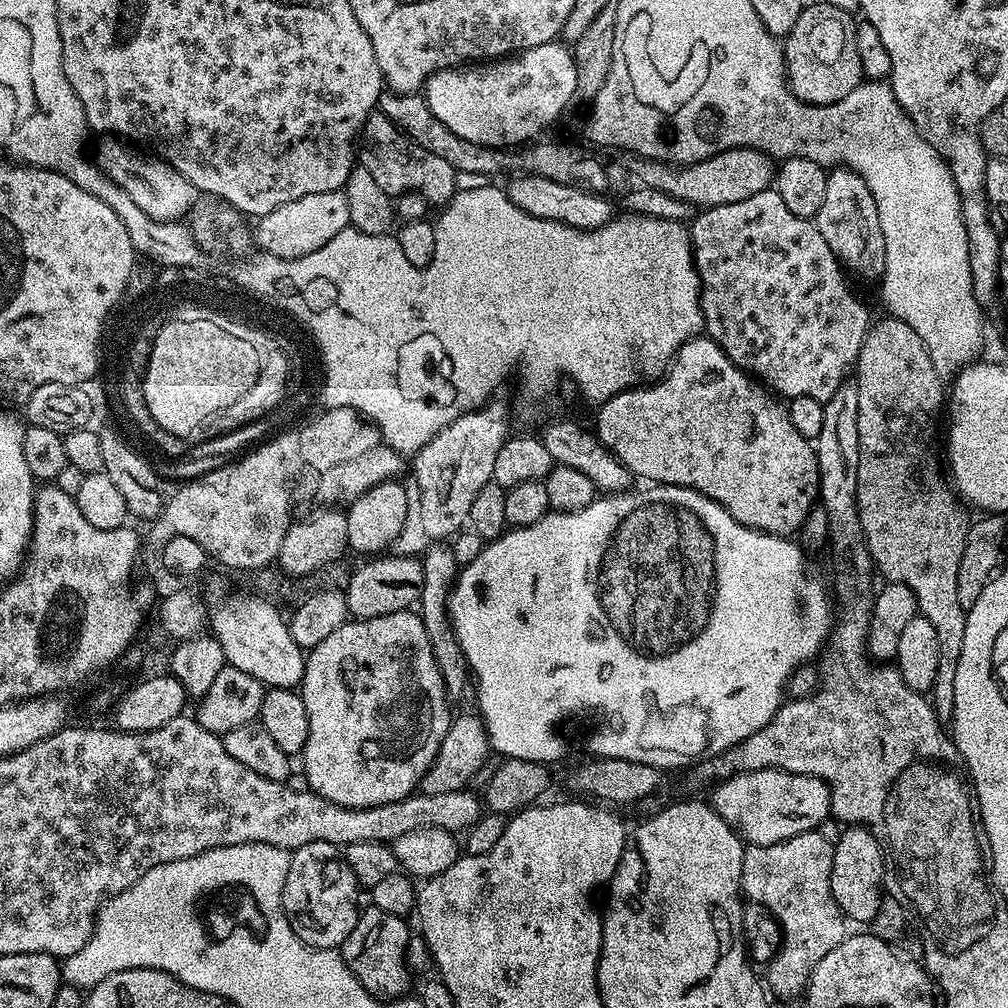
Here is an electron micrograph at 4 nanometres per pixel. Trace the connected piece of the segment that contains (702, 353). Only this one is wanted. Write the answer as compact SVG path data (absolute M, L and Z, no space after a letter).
M701 334L695 340L688 340L676 351L667 372L655 382L627 388L625 392L620 392L617 396L611 396L608 400L603 401L599 405L600 413L596 416L594 435L605 448L609 448L615 454L622 464L628 467L633 477L645 476L648 479L645 481L648 482L676 484L679 488L693 488L706 498L721 504L739 524L744 524L747 528L754 528L757 532L768 532L772 536L788 538L803 529L808 511L817 503L820 475L818 474L815 447L806 438L802 438L802 434L798 434L798 430L794 430L794 422L790 422L787 407L779 399L776 401L771 398L776 399L770 395L769 389L757 383L734 362L730 362L730 358L726 358L726 354L718 345L709 340L707 335Z

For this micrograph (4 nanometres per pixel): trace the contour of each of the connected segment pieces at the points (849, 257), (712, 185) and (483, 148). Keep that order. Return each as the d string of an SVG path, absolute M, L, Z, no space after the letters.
M840 166L829 175L826 202L822 202L822 210L818 210L814 223L837 260L853 277L876 281L883 277L886 238L882 238L882 222L878 218L878 206L874 206L874 194L870 194L870 186L862 182L858 173Z
M728 148L705 160L693 164L669 164L667 160L655 160L649 156L633 155L628 164L636 175L637 185L660 190L697 209L713 208L730 202L742 202L753 194L769 191L774 184L774 160L767 152L756 148Z
M385 91L381 93L378 108L423 149L449 162L458 174L494 176L502 172L508 172L507 174L523 172L527 175L550 178L563 185L585 187L589 191L601 194L609 191L610 178L603 164L576 146L539 141L516 151L508 148L491 148L485 144L470 142L469 139L458 138L449 127L434 117L434 112L430 110L427 100L421 93Z

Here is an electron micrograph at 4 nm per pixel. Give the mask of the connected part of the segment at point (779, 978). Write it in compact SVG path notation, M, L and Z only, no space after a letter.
M820 830L798 834L794 838L785 840L783 844L770 846L750 844L745 847L740 875L743 895L751 903L761 904L771 915L773 912L781 930L784 931L780 953L773 958L772 965L768 968L768 980L766 979L767 987L773 997L781 996L784 1000L790 999L791 996L799 997L804 987L808 985L808 979L819 960L826 958L826 954L830 954L830 950L834 950L834 946L838 946L844 940L846 917L840 911L838 902L834 902L834 894L830 890L833 847L833 841L828 840Z

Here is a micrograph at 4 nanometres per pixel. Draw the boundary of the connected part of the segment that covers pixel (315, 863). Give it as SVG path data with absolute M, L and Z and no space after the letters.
M310 842L292 852L290 870L282 890L282 906L294 934L298 934L308 947L339 949L343 945L362 911L356 892L358 885L337 845Z

